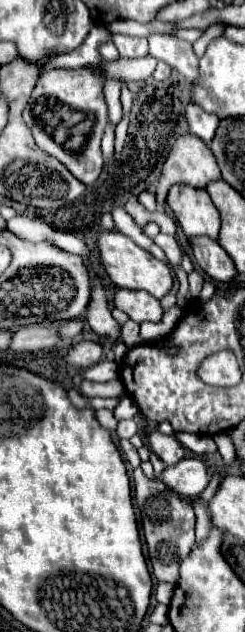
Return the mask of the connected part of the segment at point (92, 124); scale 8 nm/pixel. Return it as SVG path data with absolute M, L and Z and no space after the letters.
M152 56L144 58L118 58L104 62L100 72L92 68L60 68L42 74L32 90L32 96L24 108L24 122L32 130L36 144L52 158L60 160L78 180L86 186L94 184L102 172L102 150L100 142L108 124L108 104L104 98L106 80L148 80L156 68Z

